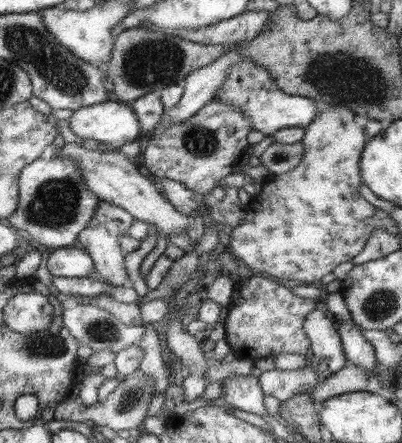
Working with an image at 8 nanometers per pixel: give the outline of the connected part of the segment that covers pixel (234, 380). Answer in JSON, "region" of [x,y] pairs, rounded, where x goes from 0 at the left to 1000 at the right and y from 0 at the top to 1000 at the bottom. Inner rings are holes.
{"region":[[[567,847],[552,862],[552,894],[582,921],[657,939],[672,939],[657,916],[657,887],[642,867],[642,851],[617,847]]]}

